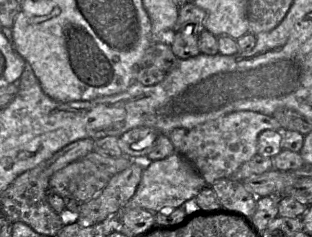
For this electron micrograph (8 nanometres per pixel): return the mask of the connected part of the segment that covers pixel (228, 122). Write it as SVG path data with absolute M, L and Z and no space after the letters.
M237 111L202 123L187 131L181 153L203 177L207 186L230 178L239 167L257 153L258 137L265 130L280 130L272 116L254 111Z

